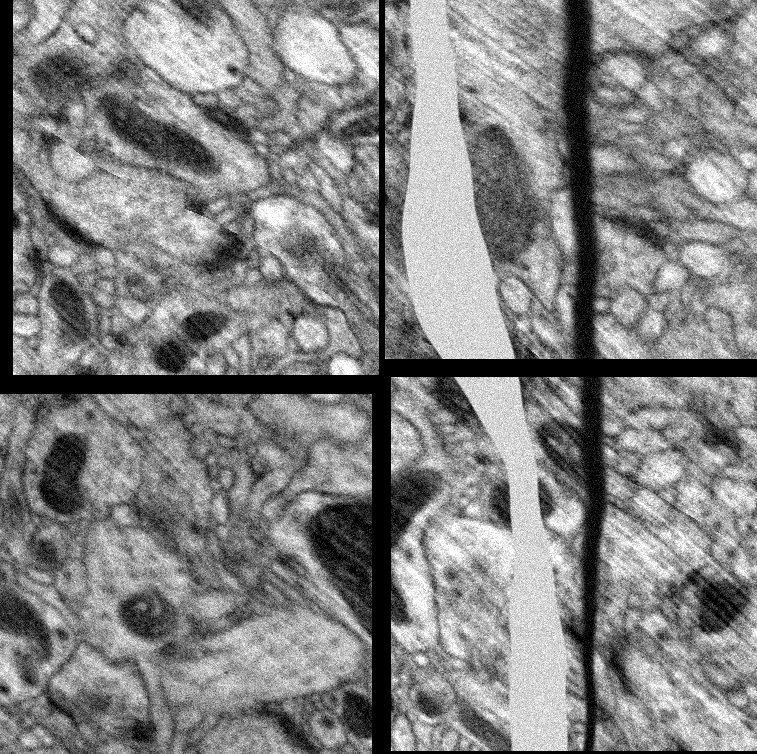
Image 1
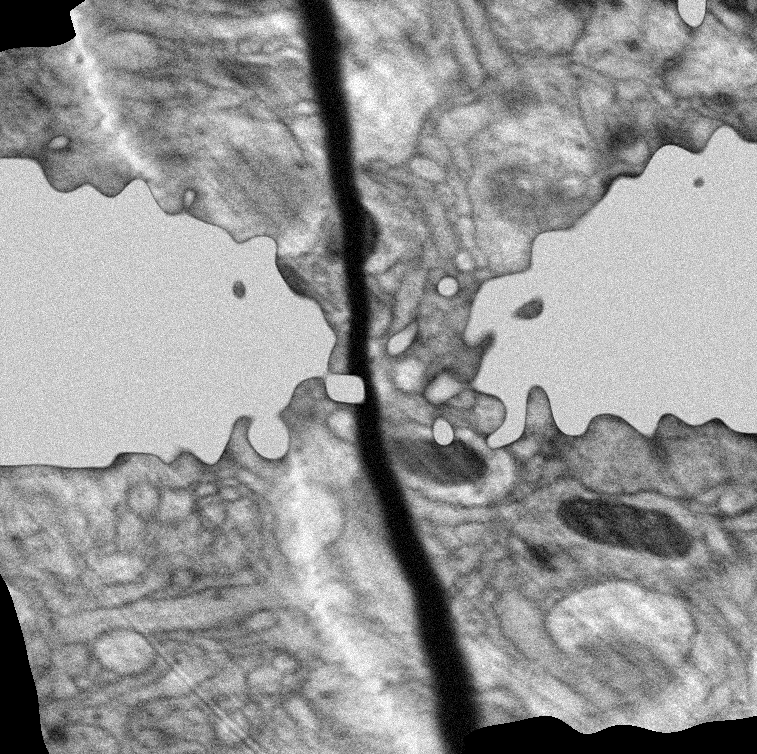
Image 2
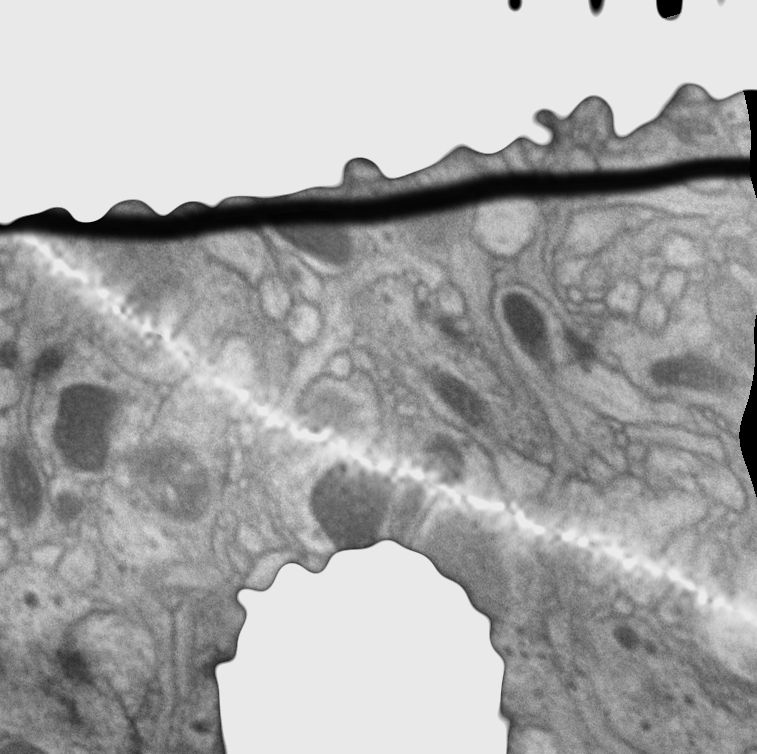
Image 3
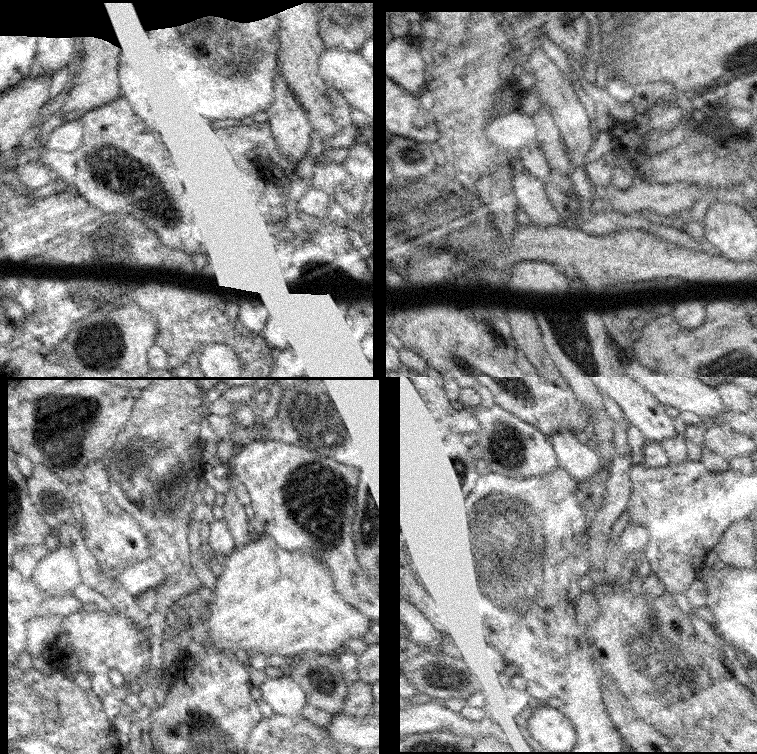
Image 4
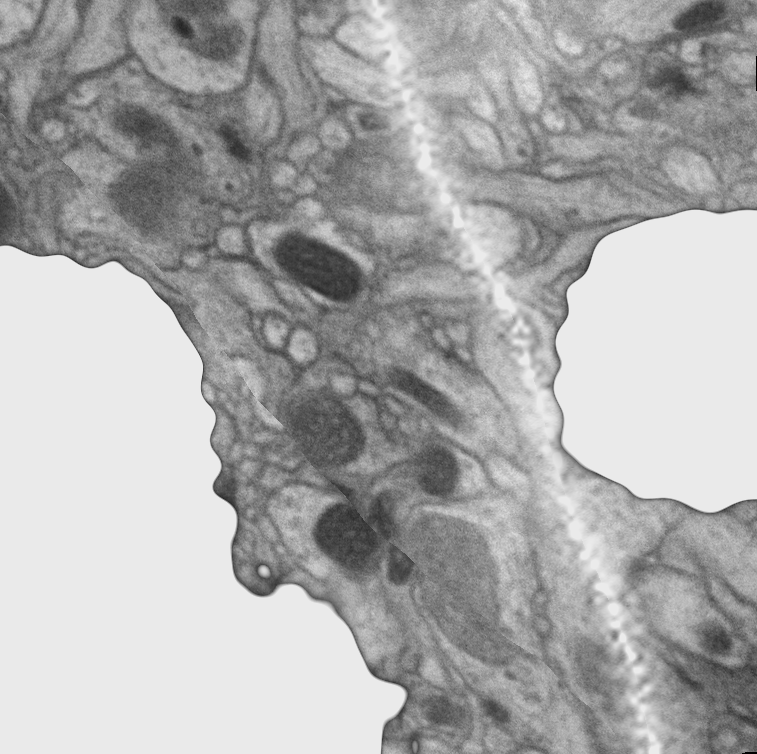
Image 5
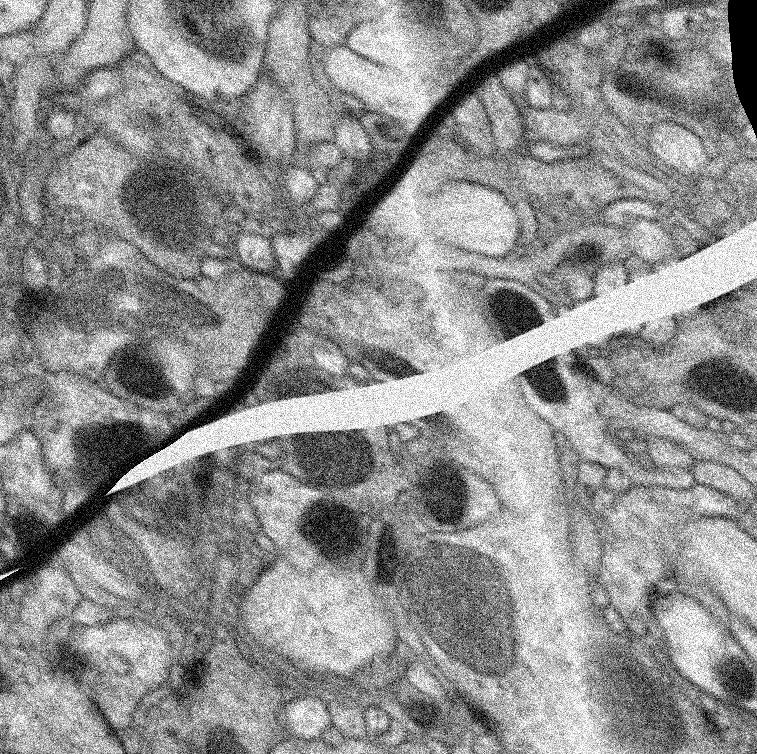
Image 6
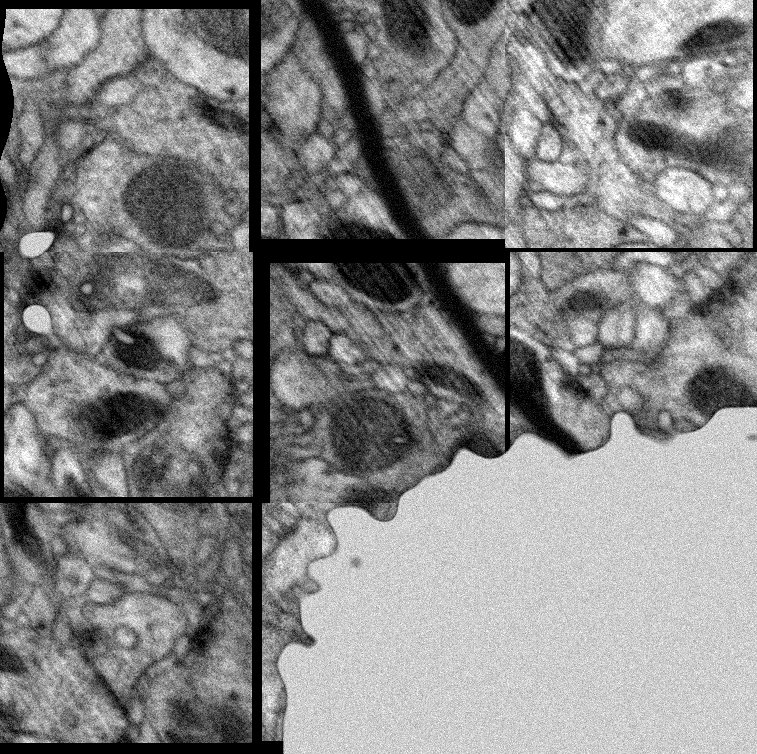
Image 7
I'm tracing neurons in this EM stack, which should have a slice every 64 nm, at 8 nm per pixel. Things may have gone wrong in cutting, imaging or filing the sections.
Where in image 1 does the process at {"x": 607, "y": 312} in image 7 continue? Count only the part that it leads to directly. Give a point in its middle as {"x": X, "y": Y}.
{"x": 627, "y": 307}

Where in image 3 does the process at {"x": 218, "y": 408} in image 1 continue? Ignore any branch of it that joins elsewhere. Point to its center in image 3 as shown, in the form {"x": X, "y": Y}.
{"x": 235, "y": 365}

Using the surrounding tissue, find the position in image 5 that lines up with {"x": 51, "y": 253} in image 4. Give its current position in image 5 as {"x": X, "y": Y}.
{"x": 106, "y": 231}

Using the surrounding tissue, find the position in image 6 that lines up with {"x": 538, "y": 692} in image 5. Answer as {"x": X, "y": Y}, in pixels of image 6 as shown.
{"x": 533, "y": 706}

